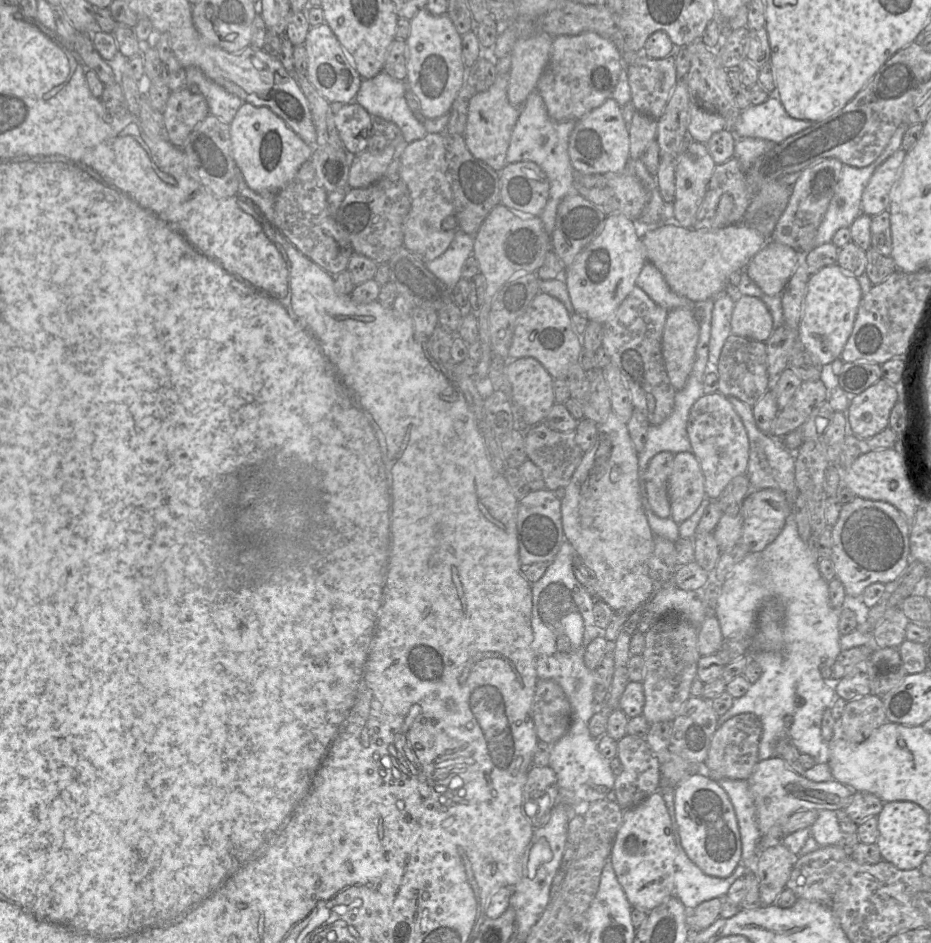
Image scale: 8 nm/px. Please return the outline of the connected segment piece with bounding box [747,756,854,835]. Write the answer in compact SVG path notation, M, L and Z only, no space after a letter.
M780 756L759 760L747 779L756 808L759 830L765 835L770 828L799 810L840 810L851 802L854 791L836 781L814 782L793 771Z

